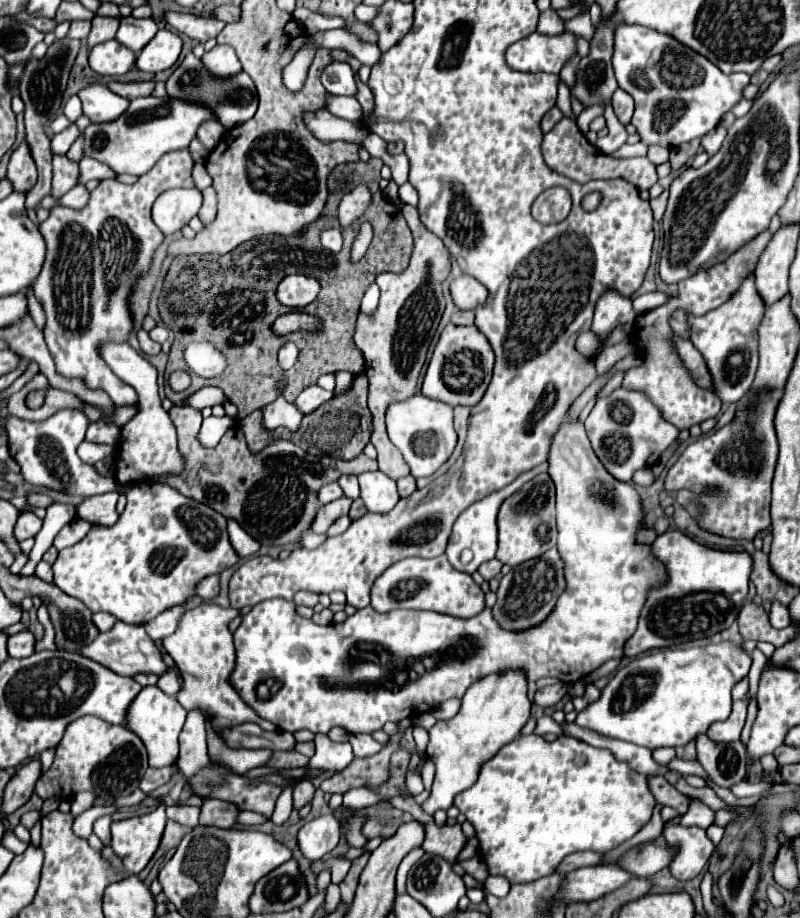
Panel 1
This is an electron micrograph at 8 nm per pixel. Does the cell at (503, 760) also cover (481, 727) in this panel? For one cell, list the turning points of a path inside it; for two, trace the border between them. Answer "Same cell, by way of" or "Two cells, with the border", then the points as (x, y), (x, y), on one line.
Two cells, with the border (453, 805), (454, 797), (458, 793), (469, 789), (476, 782), (482, 763), (491, 759), (504, 745), (511, 743), (521, 734)

